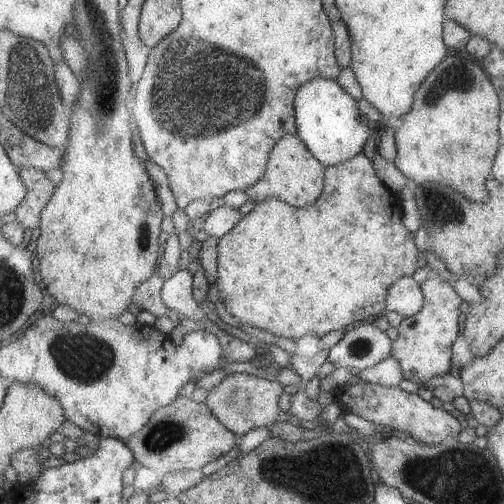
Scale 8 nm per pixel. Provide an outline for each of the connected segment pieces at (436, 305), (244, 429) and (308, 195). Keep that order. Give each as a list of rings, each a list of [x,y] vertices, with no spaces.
[[[438,275],[427,279],[421,288],[426,296],[425,304],[421,312],[403,318],[398,326],[398,336],[392,342],[391,354],[401,363],[405,379],[427,386],[425,384],[427,379],[447,375],[454,371],[451,367],[453,342],[457,340],[459,330],[461,330],[464,302],[454,285]]]
[[[228,373],[216,386],[210,389],[206,403],[227,428],[239,438],[259,426],[271,426],[284,419],[287,414],[279,408],[283,396],[283,385],[277,379],[266,379],[249,373]]]
[[[297,135],[284,136],[271,151],[267,170],[254,185],[251,185],[246,193],[251,201],[262,203],[270,198],[278,198],[295,207],[308,207],[312,205],[324,191],[326,186],[326,167],[315,158],[310,148]]]

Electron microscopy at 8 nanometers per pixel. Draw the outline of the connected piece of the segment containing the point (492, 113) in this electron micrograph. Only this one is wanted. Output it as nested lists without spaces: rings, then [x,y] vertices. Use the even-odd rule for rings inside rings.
[[[464,51],[449,52],[420,86],[411,112],[402,116],[403,125],[398,128],[396,136],[398,155],[395,163],[398,169],[417,185],[436,182],[453,187],[470,201],[486,203],[490,199],[486,182],[492,178],[494,164],[500,151],[501,110],[502,101],[498,89],[485,72],[481,61],[475,60]]]

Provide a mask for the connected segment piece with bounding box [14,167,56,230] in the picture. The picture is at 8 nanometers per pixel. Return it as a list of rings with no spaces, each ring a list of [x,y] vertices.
[[[31,167],[21,170],[28,193],[26,199],[14,210],[16,220],[25,228],[40,228],[43,209],[50,203],[56,186],[44,170]]]

